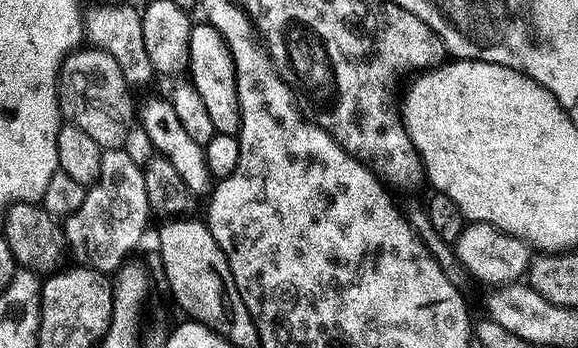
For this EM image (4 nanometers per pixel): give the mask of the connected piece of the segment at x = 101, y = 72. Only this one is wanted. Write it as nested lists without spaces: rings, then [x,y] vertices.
[[[85,46],[61,63],[57,101],[61,104],[62,117],[68,123],[77,124],[79,130],[95,139],[103,150],[124,147],[127,134],[135,126],[137,104],[134,104],[131,92],[132,87],[123,78],[119,64],[105,51]]]

